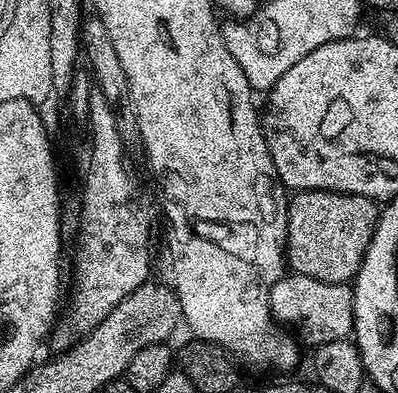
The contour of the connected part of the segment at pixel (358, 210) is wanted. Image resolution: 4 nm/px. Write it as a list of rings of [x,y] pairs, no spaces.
[[[296,191],[287,205],[286,267],[294,275],[317,278],[317,282],[345,284],[354,281],[375,233],[380,211],[380,205],[368,196]]]

